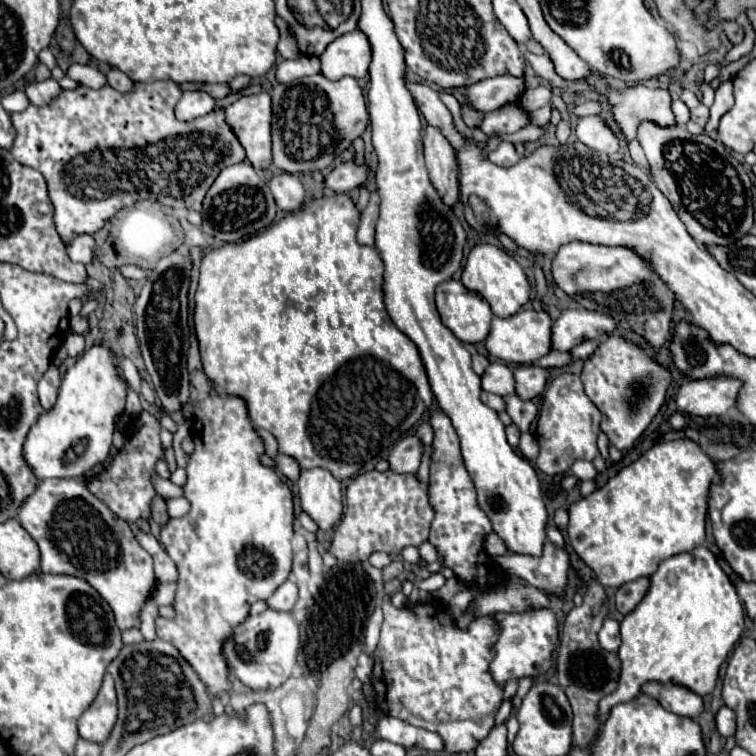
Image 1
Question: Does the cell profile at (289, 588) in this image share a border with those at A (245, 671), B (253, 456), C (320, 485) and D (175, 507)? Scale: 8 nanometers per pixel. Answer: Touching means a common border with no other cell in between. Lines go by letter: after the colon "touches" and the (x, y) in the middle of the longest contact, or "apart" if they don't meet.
A: touches (277, 610)
B: touches (276, 589)
C: apart
D: apart

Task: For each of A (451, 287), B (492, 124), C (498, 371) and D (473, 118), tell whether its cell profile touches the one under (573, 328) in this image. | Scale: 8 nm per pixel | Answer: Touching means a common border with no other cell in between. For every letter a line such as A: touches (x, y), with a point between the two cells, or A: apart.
A: apart
B: apart
C: apart
D: apart

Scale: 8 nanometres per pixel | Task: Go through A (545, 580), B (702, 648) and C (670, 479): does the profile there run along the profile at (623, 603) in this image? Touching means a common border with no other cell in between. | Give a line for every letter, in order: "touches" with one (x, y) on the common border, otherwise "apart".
A: apart
B: touches (641, 598)
C: touches (632, 580)

